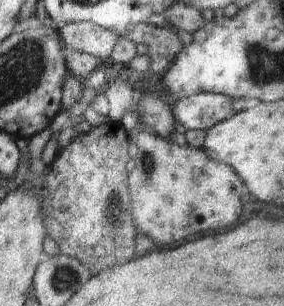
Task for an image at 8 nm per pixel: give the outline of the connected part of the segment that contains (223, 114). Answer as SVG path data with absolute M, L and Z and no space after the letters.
M198 93L181 96L171 102L173 118L185 129L209 131L217 122L233 115L233 100L215 93Z

